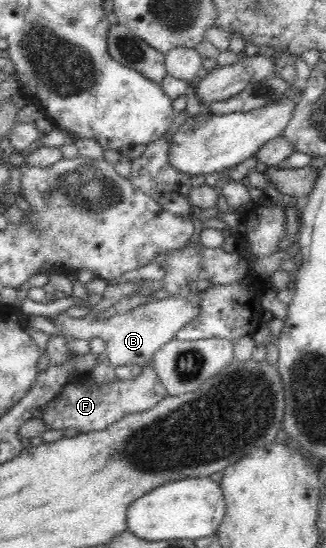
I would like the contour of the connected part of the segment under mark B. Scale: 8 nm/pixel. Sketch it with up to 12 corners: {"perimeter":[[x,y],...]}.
{"perimeter":[[194,296],[109,317],[50,319],[69,338],[102,338],[108,363],[144,367],[201,312]]}

